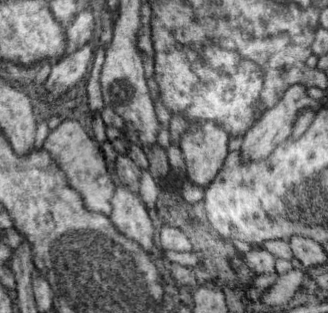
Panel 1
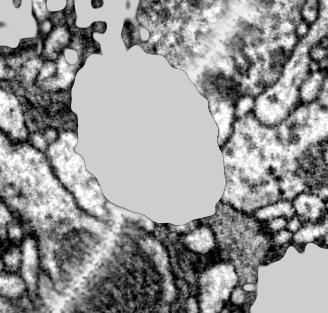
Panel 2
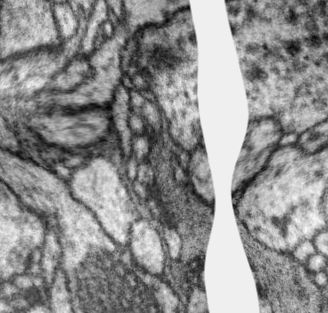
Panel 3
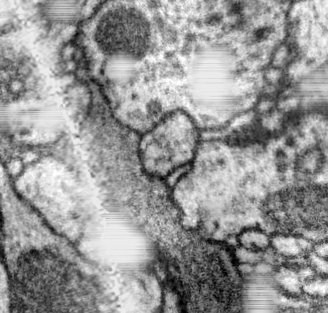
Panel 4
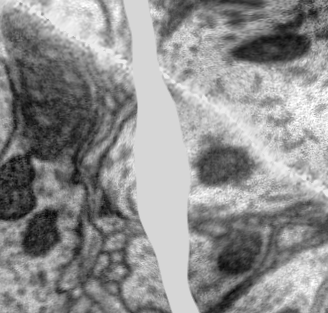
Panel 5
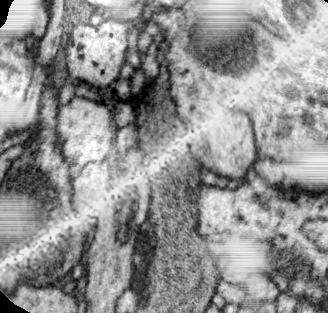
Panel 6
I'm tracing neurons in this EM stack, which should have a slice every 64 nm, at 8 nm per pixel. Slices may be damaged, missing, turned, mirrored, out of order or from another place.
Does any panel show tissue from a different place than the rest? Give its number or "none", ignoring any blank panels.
5

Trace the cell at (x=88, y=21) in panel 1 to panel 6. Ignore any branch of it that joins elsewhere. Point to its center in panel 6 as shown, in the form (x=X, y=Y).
(x=94, y=56)

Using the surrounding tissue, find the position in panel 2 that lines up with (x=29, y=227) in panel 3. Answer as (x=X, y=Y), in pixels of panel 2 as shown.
(x=6, y=209)

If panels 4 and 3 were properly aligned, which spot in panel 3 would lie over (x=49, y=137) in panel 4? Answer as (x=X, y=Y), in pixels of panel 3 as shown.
(x=102, y=142)

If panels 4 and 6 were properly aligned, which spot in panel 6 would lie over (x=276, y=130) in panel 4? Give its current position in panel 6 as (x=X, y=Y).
(x=315, y=198)

